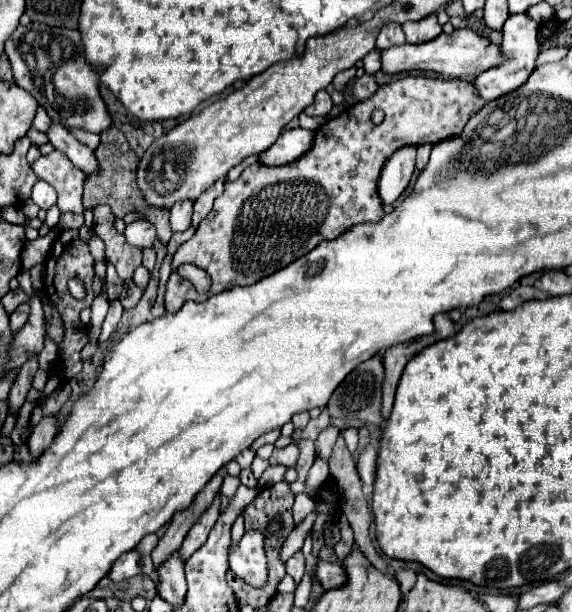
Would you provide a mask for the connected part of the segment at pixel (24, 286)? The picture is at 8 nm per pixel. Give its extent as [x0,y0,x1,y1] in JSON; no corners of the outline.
[16,269,36,296]

